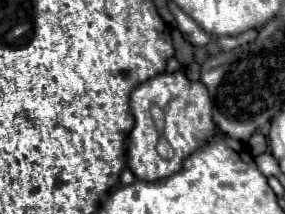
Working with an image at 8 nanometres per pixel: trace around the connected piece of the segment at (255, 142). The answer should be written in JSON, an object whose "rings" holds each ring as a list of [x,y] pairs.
{"rings":[[[260,133],[252,135],[252,139],[248,141],[248,145],[250,145],[252,155],[262,155],[262,153],[266,153],[266,149],[268,149],[266,139],[264,139],[264,135],[260,135]]]}

